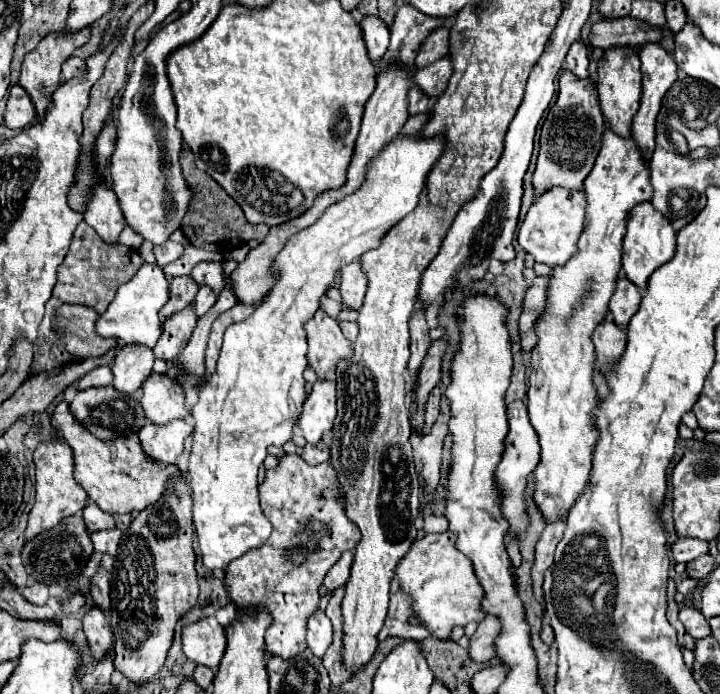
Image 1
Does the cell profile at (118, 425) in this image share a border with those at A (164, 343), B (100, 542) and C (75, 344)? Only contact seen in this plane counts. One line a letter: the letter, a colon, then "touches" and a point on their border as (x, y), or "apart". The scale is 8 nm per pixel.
A: apart
B: apart
C: apart

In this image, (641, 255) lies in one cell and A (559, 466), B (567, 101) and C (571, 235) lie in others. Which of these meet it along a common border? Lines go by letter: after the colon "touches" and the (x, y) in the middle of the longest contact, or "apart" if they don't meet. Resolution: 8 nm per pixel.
A: touches (625, 234)
B: apart
C: apart

